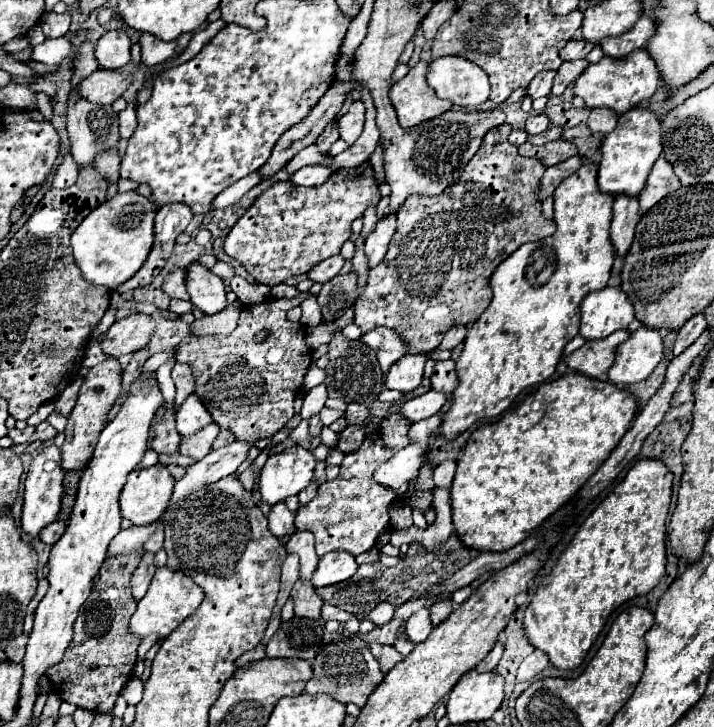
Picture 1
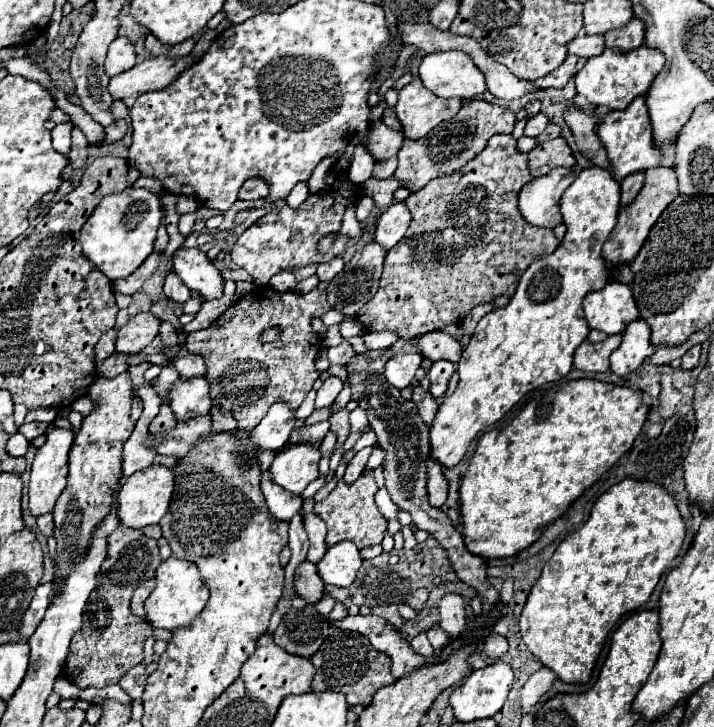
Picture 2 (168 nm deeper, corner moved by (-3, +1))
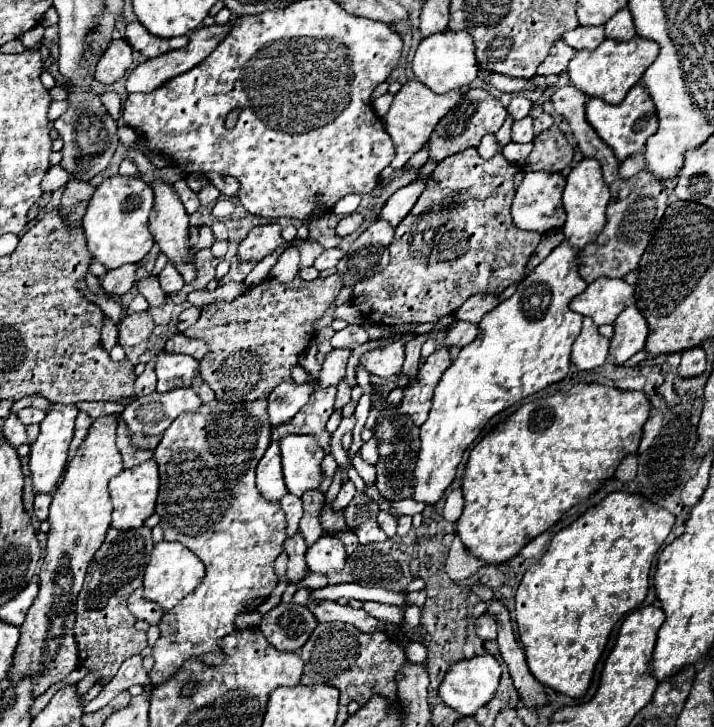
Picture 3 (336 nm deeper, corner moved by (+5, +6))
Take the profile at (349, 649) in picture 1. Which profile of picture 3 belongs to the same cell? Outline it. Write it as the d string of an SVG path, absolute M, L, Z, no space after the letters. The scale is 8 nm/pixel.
M319 623L307 643L301 649L305 661L305 673L301 677L303 685L333 685L341 691L339 703L349 705L357 701L361 707L373 697L381 695L389 703L397 701L397 683L395 675L405 663L403 647L383 631L363 633L347 623Z

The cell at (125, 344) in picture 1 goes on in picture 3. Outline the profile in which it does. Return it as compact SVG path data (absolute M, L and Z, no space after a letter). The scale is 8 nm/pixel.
M145 311L145 313L133 313L127 315L121 321L121 331L119 331L119 345L139 345L141 341L145 341L155 329L155 321L153 317Z

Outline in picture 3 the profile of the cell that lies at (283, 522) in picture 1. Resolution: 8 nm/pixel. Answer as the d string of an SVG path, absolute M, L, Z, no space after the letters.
M271 441L269 449L257 465L257 489L263 493L263 497L271 501L279 501L287 493L281 469L279 441Z

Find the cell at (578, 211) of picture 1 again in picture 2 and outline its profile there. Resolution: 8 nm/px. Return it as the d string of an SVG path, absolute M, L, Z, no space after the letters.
M599 166L581 170L561 196L561 216L567 234L559 248L527 266L509 304L481 318L457 362L457 390L439 406L431 426L431 454L441 466L455 466L471 440L501 420L529 390L561 380L571 370L573 352L589 334L581 302L589 292L609 282L601 248L615 228L619 198L619 182L613 180L609 170Z

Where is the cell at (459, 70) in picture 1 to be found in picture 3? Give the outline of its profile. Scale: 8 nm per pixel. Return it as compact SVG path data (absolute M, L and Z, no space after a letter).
M451 29L425 37L413 57L413 73L433 93L447 93L451 89L469 85L477 77L473 37L467 31L451 31Z

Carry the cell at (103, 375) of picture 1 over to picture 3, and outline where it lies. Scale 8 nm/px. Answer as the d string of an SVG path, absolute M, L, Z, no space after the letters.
M105 415L93 421L89 435L75 453L75 459L65 471L63 485L53 493L49 509L49 539L45 549L43 567L39 571L39 595L29 607L27 617L21 625L21 639L13 655L9 669L9 683L19 683L25 677L33 679L31 695L43 695L51 685L63 681L79 665L79 649L73 637L75 603L83 587L87 565L95 551L103 545L107 529L111 525L111 499L107 485L111 477L123 471L121 453L115 445L117 419Z

